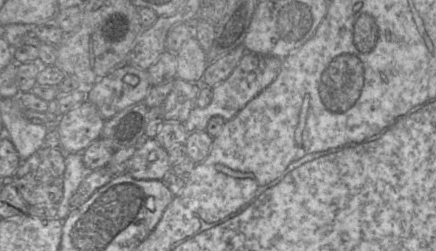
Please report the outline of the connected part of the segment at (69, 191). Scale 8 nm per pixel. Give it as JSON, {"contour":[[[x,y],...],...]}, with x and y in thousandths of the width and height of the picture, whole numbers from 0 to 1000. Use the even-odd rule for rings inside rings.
{"contour":[[[188,610],[149,614],[144,785],[133,817],[133,869],[147,876],[163,841],[161,797],[209,681],[193,657]]]}

